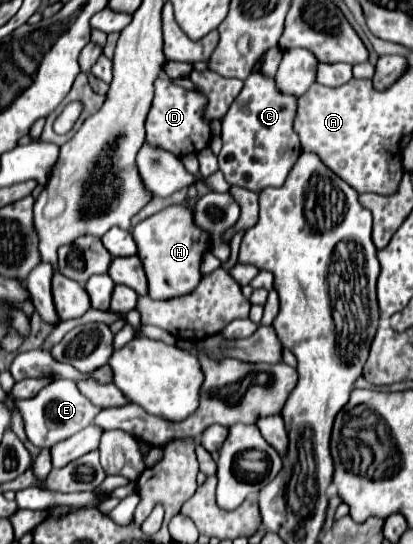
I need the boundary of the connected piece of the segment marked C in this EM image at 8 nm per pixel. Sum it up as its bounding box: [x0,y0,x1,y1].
[219,71,301,191]

